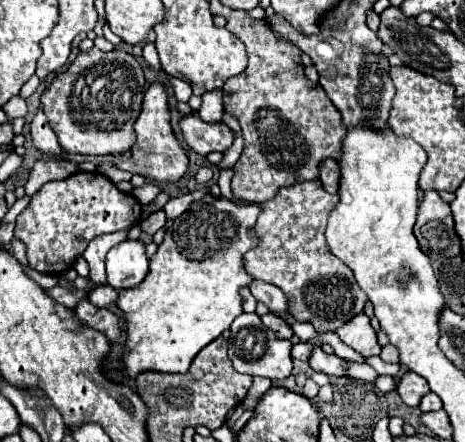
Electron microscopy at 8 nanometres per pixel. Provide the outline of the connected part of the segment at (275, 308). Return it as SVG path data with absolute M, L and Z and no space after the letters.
M254 280L254 284L250 286L250 292L258 302L266 304L270 312L288 314L288 300L286 300L286 296L280 288L276 288L272 284L266 284L262 280Z

